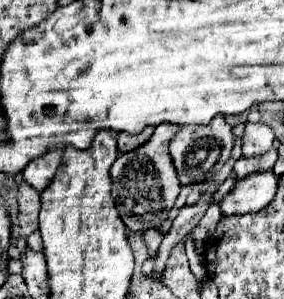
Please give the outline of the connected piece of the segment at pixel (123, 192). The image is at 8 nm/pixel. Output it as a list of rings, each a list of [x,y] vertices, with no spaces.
[[[161,124],[155,128],[155,134],[147,144],[137,148],[135,152],[121,154],[111,166],[113,180],[113,200],[119,212],[119,218],[127,226],[129,232],[145,232],[151,228],[159,228],[173,208],[179,196],[179,180],[175,174],[175,166],[169,156],[169,140],[175,136],[179,126]]]

